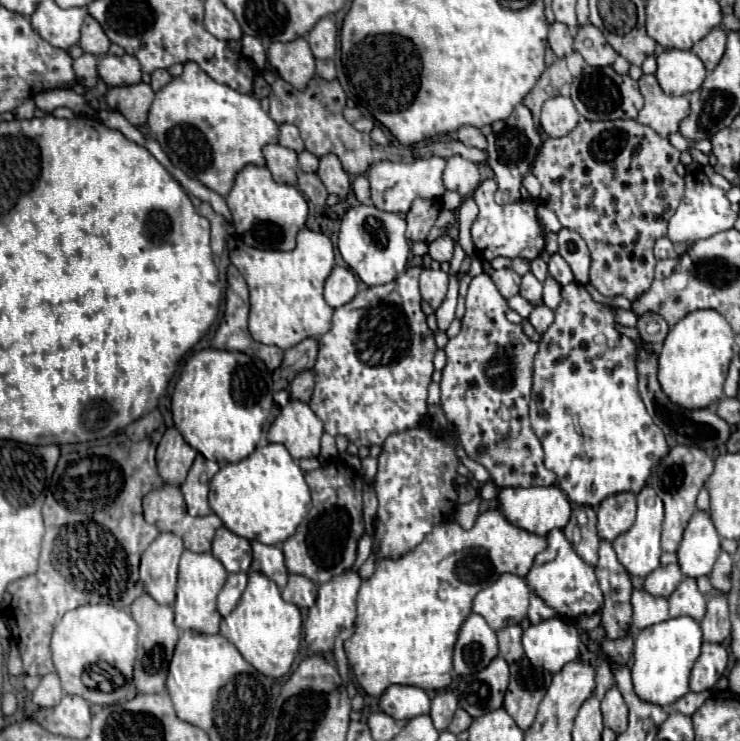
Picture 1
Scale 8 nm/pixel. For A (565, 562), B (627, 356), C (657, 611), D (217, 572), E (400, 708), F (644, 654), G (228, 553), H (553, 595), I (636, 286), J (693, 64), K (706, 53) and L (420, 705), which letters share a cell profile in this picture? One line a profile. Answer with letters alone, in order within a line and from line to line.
A H
B
C
D
E L
F
G
I
J
K

